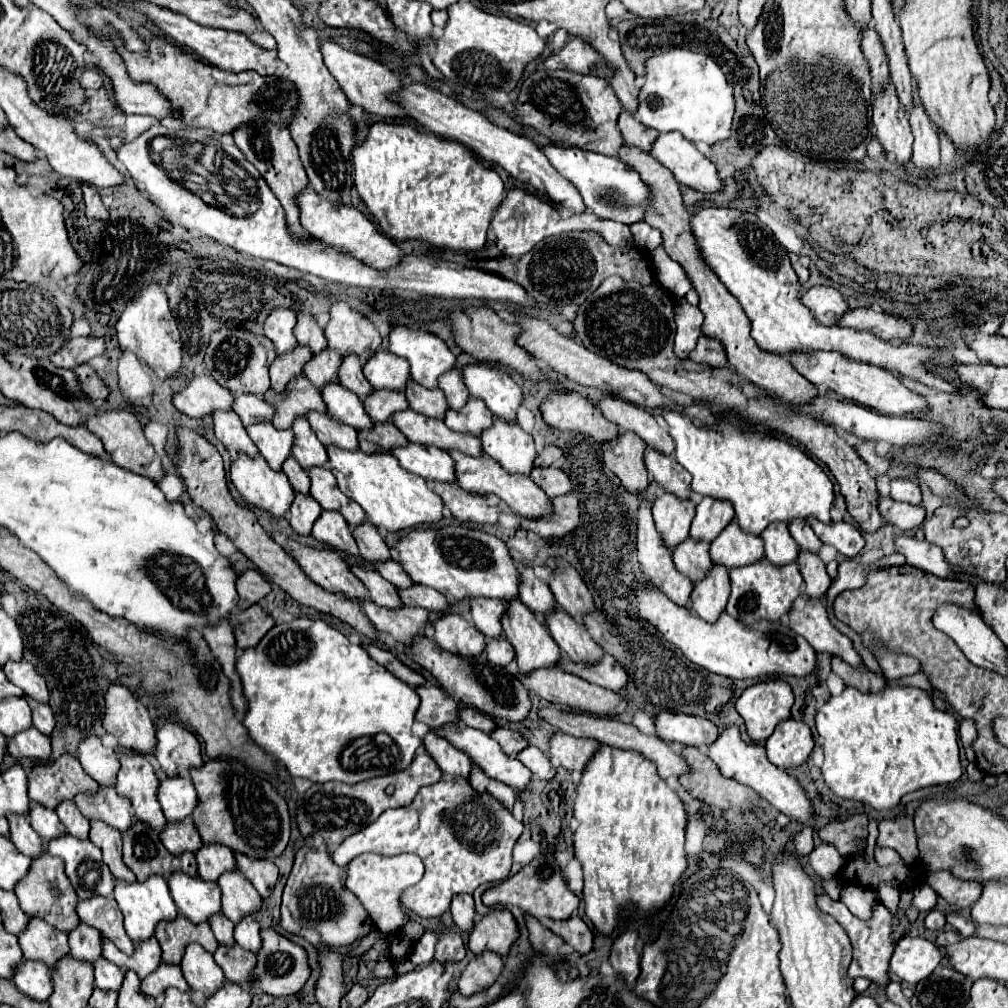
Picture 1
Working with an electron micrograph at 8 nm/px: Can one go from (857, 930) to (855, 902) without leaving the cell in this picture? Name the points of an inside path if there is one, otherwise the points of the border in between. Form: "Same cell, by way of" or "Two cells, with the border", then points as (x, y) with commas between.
Two cells, with the border (840, 900), (854, 916), (865, 921), (873, 917), (875, 905), (882, 904)

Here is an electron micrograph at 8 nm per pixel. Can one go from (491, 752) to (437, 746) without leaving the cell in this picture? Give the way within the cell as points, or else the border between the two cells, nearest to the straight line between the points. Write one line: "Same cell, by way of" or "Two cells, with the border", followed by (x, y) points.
Two cells, with the border (431, 731), (435, 732), (435, 735), (443, 736), (454, 744), (456, 748), (466, 753), (470, 757), (471, 763)

